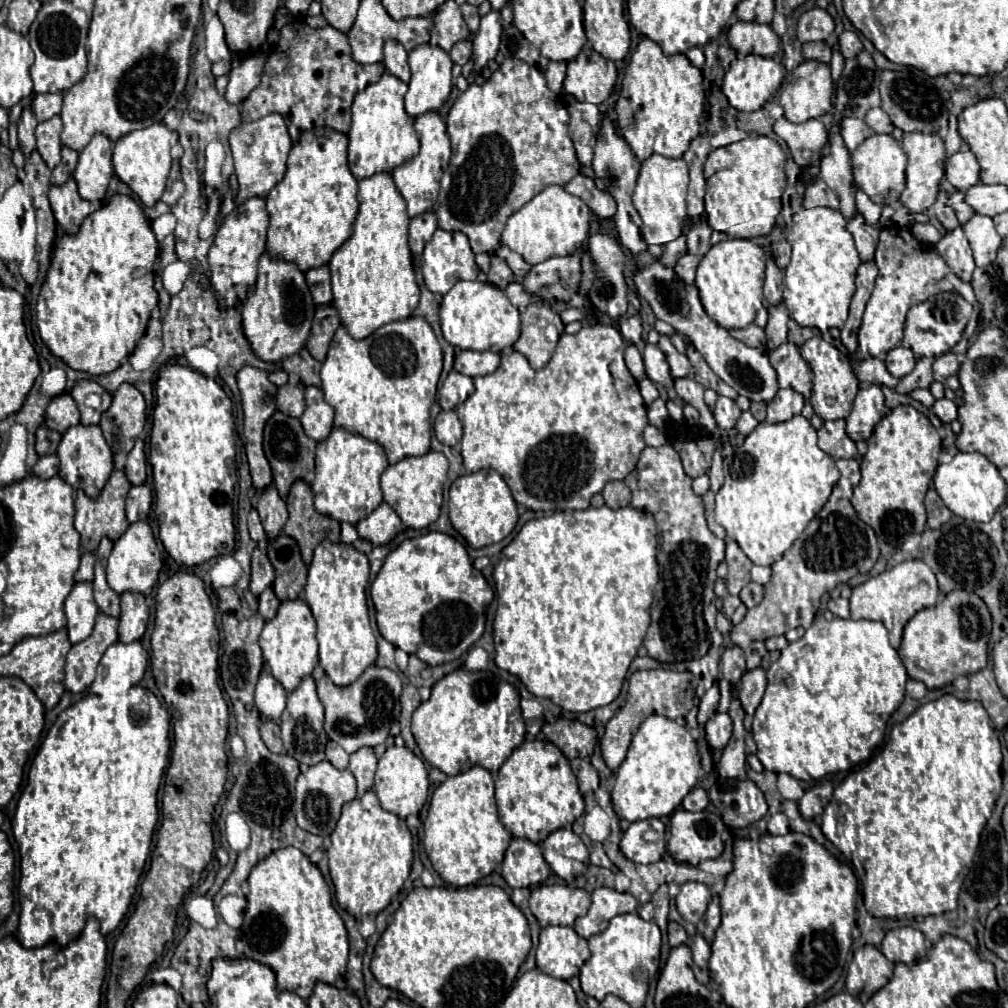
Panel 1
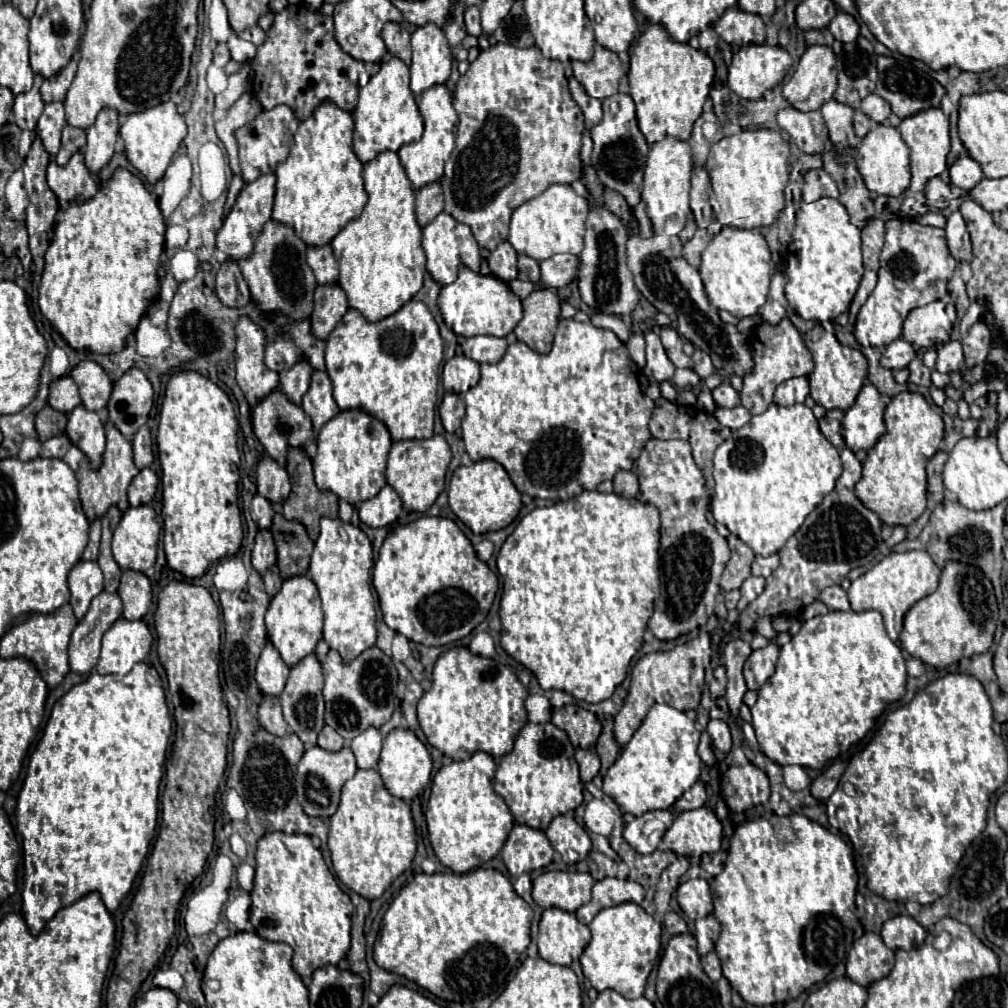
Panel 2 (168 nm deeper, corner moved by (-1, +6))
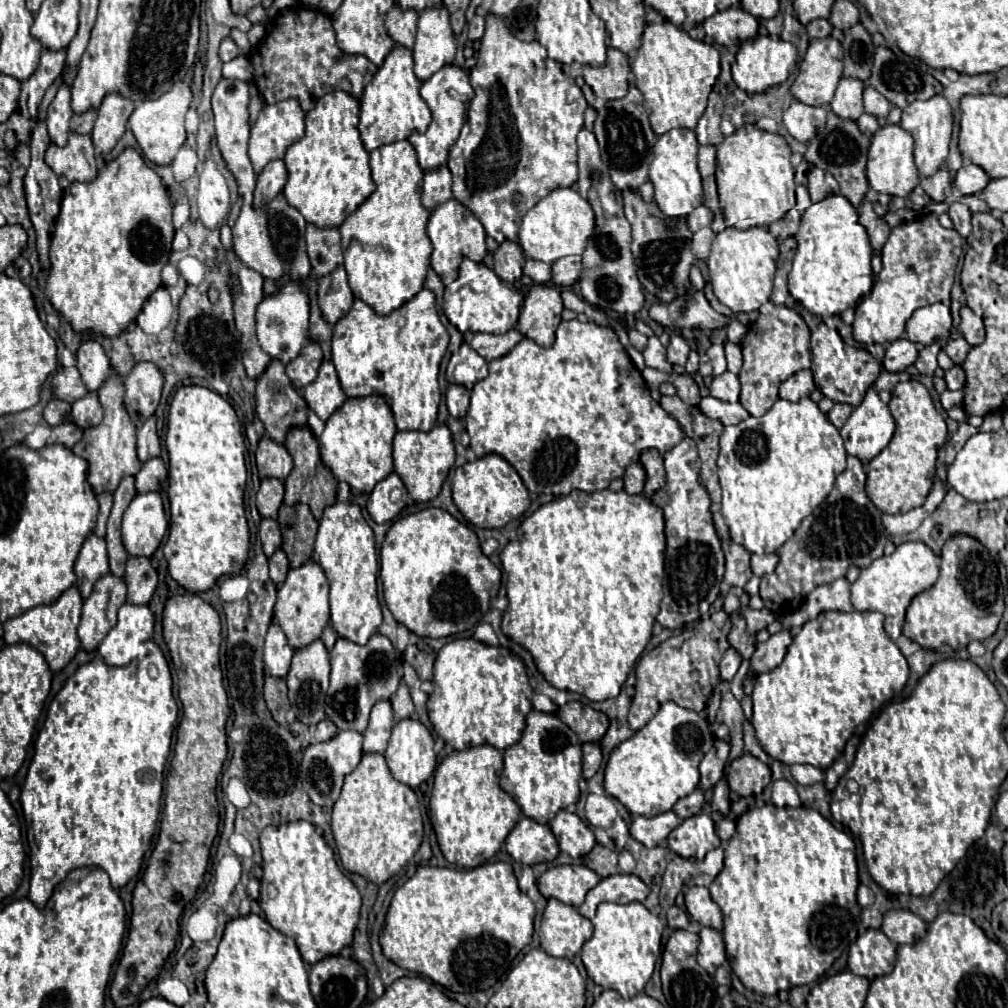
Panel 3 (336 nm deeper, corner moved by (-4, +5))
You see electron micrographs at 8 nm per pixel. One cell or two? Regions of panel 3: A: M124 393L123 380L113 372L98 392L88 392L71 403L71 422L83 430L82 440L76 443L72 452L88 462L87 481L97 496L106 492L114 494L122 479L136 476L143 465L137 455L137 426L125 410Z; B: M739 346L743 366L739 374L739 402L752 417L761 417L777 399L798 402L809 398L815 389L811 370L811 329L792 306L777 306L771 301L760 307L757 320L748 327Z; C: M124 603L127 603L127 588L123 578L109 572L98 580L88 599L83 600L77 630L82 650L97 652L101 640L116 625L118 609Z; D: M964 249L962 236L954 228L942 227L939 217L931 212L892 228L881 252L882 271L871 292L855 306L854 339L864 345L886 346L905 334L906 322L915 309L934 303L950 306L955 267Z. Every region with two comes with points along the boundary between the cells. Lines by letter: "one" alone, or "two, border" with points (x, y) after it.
A: two, border (97, 392), (98, 402), (102, 409), (101, 421), (97, 425), (83, 430)
B: two, border (810, 370), (803, 368), (787, 378), (778, 387), (779, 397)
C: one
D: one

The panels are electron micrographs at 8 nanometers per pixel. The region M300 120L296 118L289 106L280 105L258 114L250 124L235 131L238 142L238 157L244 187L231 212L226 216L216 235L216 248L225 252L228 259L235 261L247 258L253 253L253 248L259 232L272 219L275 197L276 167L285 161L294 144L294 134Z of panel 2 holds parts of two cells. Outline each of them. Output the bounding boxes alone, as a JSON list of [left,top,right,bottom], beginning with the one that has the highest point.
[[235,105,300,182],[216,174,276,261]]

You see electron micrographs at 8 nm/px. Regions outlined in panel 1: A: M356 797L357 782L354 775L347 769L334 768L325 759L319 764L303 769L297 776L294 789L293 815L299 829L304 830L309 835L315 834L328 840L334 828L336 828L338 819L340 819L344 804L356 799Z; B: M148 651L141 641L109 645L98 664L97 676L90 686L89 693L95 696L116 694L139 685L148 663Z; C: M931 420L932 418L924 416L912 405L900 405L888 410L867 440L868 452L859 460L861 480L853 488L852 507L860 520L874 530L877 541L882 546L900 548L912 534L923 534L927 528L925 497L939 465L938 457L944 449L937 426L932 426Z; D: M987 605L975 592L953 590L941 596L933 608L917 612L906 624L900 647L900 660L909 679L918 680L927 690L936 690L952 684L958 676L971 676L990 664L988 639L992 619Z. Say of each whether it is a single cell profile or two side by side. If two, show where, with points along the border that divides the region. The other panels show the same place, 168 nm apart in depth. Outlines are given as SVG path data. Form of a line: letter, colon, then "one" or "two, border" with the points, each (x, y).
A: one
B: one
C: one
D: one

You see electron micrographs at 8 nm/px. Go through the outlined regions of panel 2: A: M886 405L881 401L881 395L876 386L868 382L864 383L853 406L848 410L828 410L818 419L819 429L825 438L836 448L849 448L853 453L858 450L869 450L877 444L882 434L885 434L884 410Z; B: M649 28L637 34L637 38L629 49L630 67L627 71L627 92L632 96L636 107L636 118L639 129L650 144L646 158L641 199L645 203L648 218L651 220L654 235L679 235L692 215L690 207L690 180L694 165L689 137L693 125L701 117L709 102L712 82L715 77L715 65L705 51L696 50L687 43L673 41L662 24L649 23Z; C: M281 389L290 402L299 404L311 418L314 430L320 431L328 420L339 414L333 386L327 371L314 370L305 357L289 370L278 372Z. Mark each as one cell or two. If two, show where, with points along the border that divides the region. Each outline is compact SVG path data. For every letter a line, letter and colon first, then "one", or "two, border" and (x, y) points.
A: two, border (844, 410), (841, 420), (841, 437), (844, 446)
B: two, border (687, 141), (674, 136), (665, 136), (650, 145)
C: two, border (314, 370), (310, 375), (308, 387), (302, 395), (300, 404)

